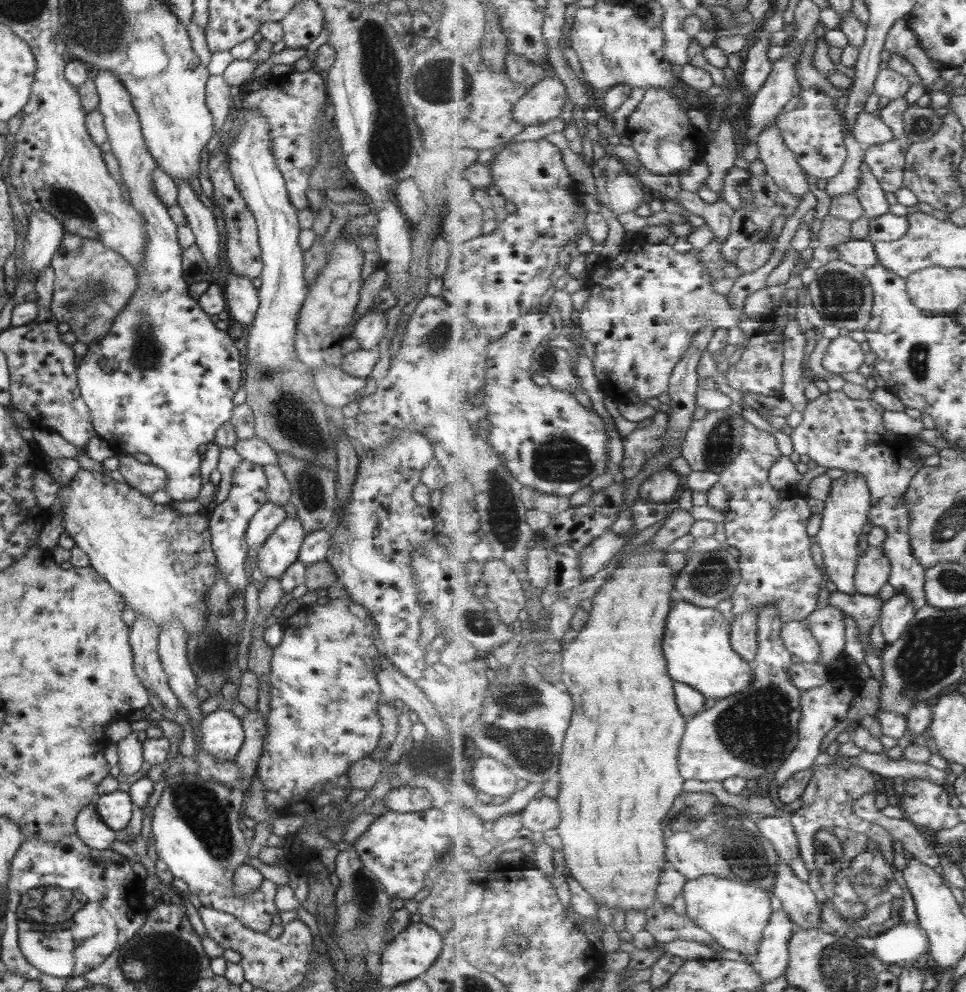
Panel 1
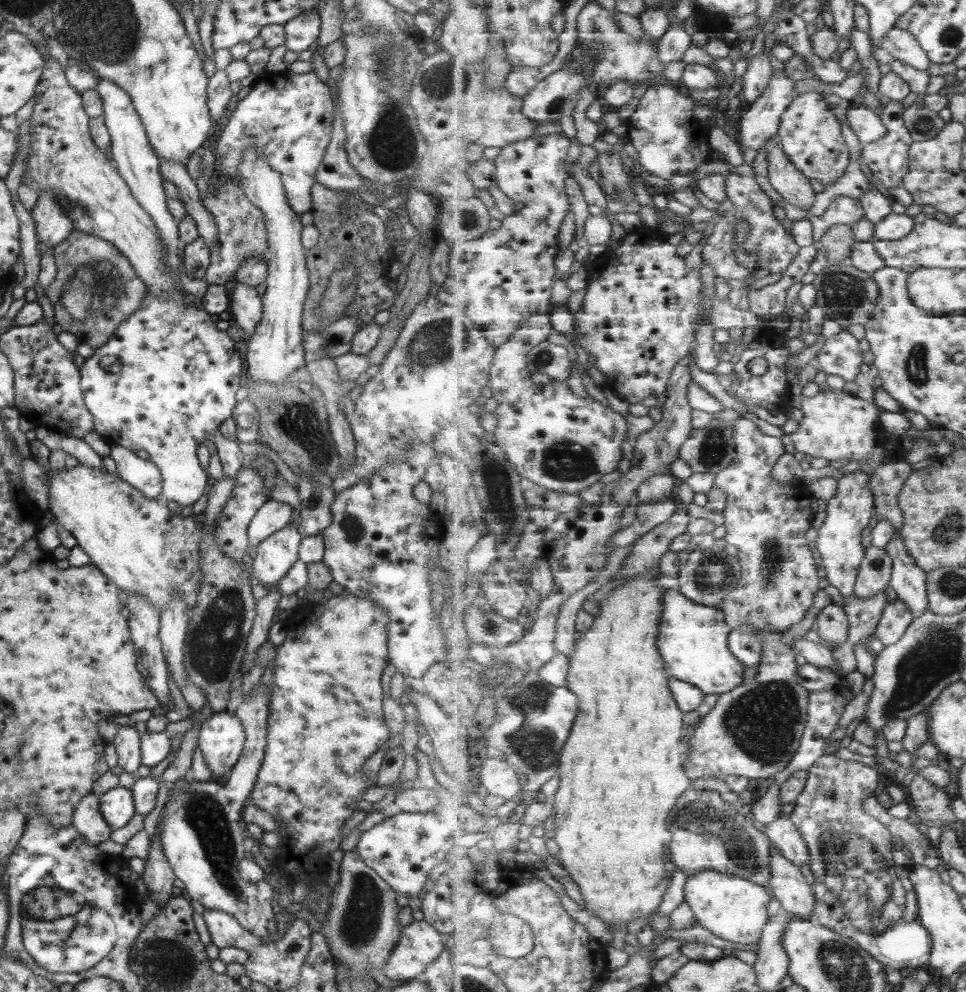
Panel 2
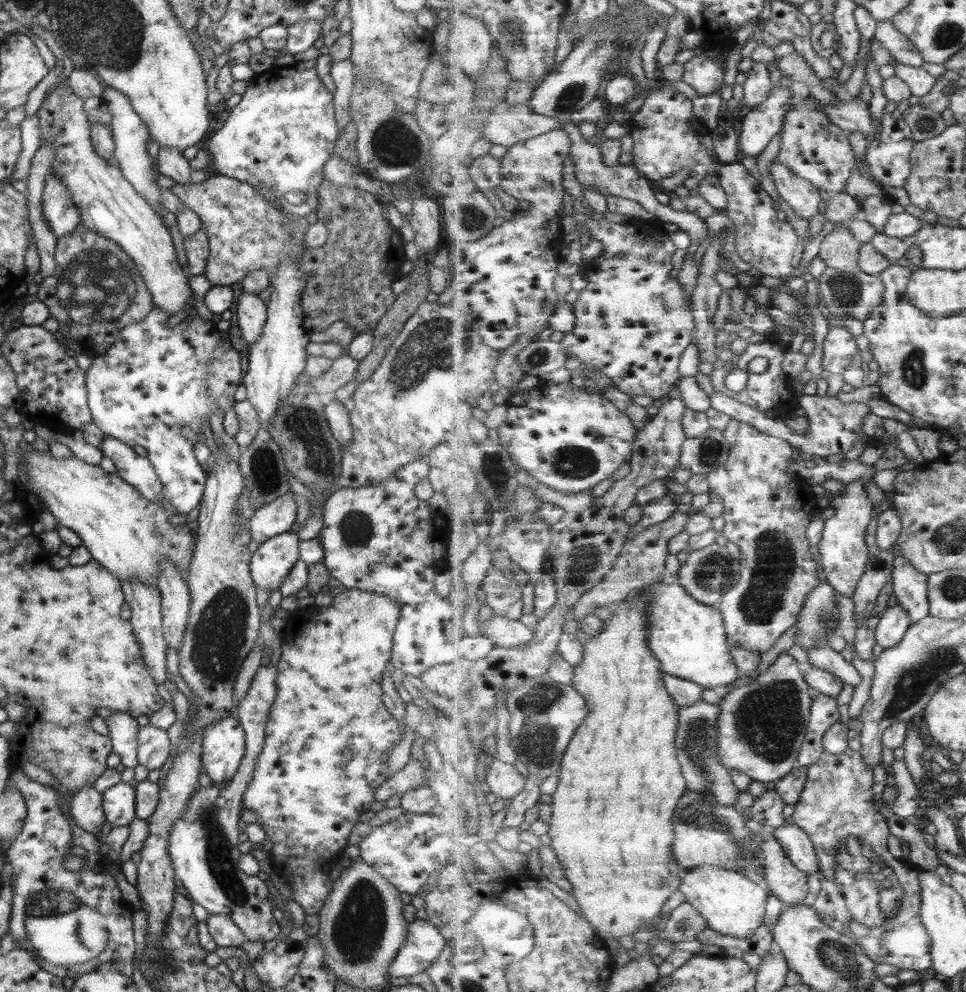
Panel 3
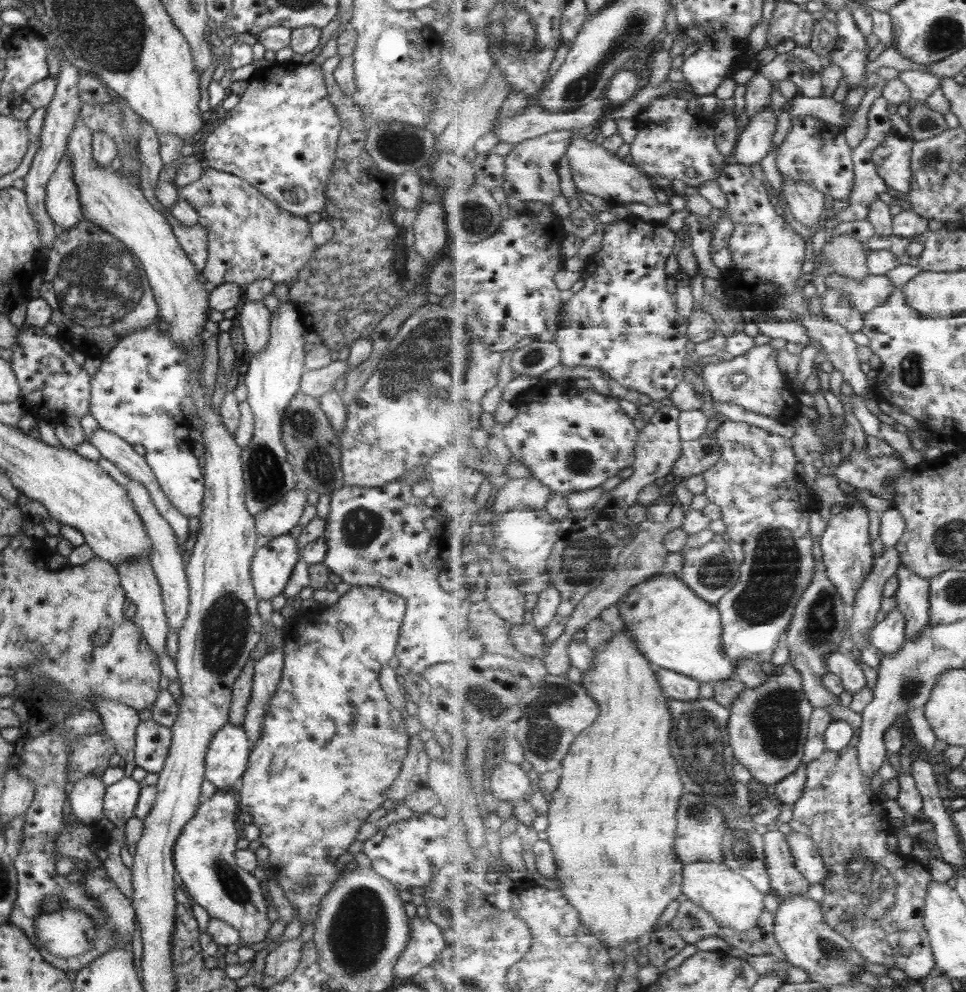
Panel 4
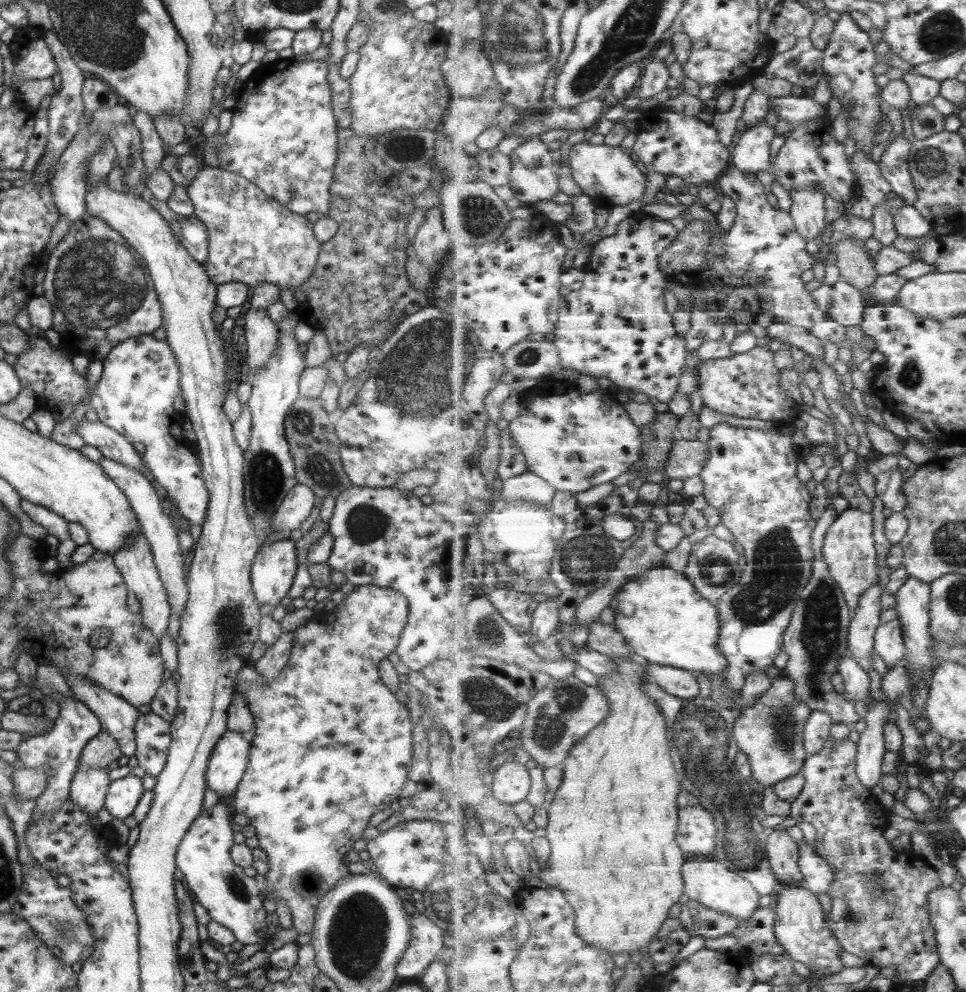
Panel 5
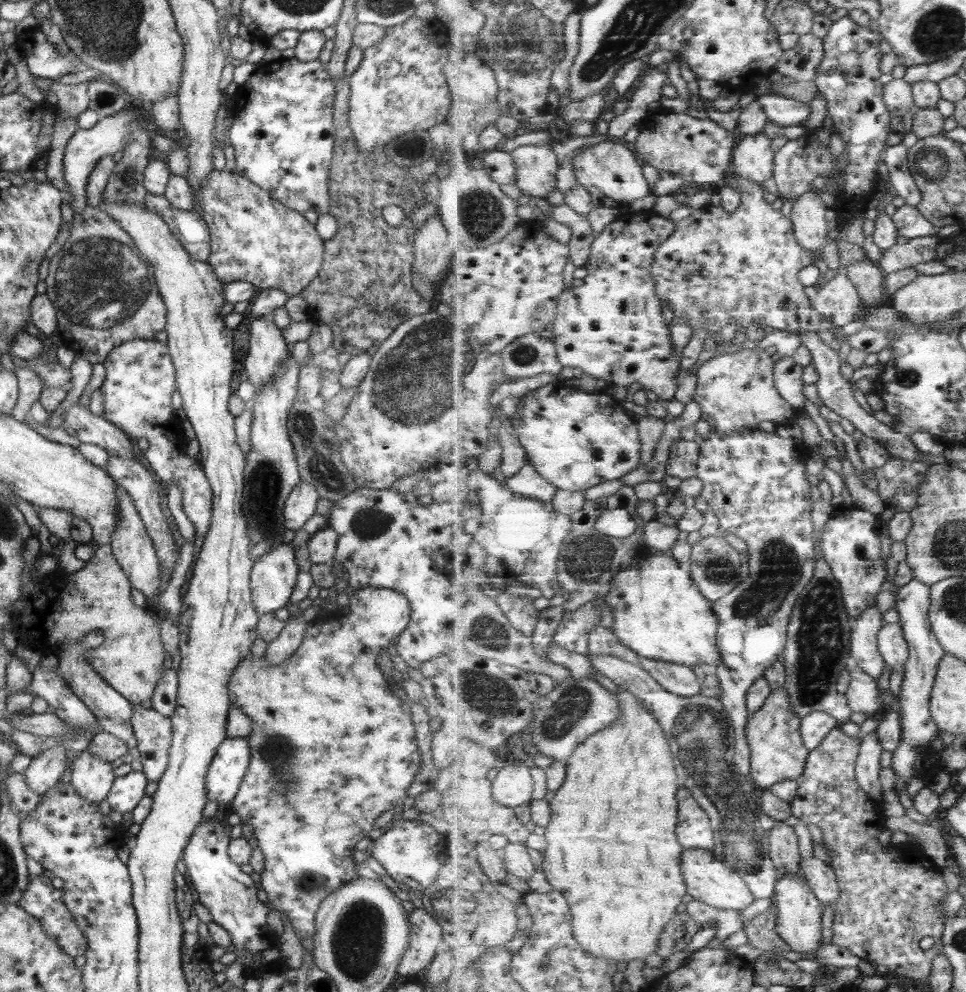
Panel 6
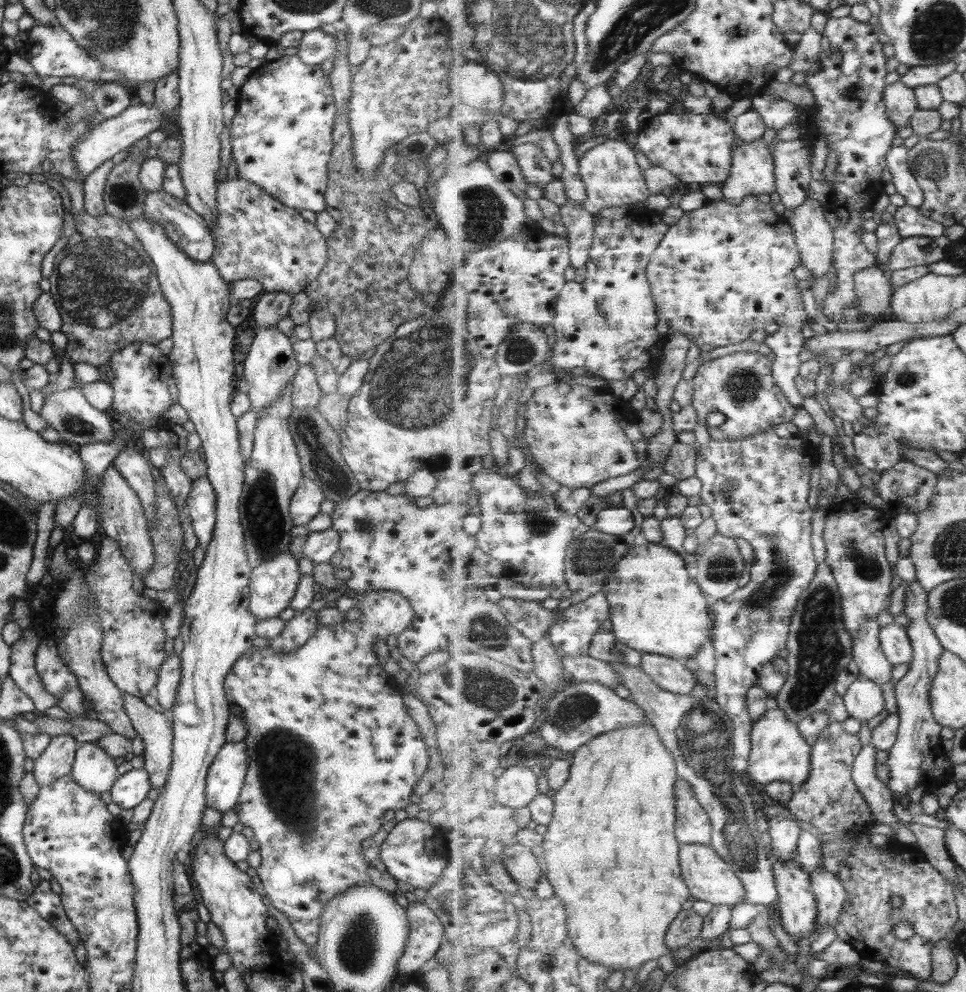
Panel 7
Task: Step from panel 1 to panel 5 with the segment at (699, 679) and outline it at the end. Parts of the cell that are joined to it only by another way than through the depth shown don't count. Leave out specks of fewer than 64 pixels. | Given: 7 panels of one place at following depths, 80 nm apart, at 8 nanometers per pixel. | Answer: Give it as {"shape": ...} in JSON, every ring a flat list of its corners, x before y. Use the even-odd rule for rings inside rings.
{"shape":[[661,564,631,576,609,607,616,615,613,624,639,659,707,676,721,676,727,669,728,661,719,644,722,622,718,608,695,589,686,572]]}

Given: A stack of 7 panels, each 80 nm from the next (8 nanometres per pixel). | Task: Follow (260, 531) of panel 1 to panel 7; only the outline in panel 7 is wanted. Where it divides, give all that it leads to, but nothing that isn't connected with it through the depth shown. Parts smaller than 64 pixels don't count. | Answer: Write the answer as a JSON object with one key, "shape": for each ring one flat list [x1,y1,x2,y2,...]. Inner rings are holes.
{"shape":[[303,476,288,502,291,525,305,527,313,516,320,513,319,504,323,499,321,489]]}

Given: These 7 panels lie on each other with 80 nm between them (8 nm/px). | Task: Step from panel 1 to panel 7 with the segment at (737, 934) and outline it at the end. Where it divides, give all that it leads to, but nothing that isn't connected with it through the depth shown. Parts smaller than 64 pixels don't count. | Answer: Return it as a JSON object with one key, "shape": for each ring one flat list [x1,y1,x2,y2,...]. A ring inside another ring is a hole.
{"shape":[[683,843,680,850,680,864,683,878,696,899,711,902,714,905,726,904,734,907,736,904,742,904,746,896,742,879,734,871,732,864,723,860,711,844]]}

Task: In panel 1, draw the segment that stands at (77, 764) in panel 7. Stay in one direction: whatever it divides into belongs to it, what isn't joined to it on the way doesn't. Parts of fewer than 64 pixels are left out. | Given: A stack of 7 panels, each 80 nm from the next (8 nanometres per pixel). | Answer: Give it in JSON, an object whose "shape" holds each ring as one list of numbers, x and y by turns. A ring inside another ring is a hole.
{"shape":[[93,803,79,811,74,823,76,835,91,850,109,849,116,840,115,831,98,818]]}

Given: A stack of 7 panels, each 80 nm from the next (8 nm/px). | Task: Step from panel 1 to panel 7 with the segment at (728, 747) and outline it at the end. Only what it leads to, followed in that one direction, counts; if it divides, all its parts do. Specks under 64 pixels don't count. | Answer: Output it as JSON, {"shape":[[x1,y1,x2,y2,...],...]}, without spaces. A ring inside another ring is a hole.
{"shape":[[771,702,769,710,753,723,752,751,747,778,765,785,783,780,796,787,802,787,811,772,812,746,803,738,798,723,787,718,784,710]]}

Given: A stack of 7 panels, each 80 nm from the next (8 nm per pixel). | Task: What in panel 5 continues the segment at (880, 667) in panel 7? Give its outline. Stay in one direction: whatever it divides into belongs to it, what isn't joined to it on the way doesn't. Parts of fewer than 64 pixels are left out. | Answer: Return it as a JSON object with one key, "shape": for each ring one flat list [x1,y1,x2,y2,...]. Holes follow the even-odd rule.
{"shape":[[879,584,871,586,861,600,859,606,853,611,852,621,848,632,848,646,853,658,861,664,865,671,874,670,871,653,875,652,875,639,877,629,881,626,881,596,884,590]]}

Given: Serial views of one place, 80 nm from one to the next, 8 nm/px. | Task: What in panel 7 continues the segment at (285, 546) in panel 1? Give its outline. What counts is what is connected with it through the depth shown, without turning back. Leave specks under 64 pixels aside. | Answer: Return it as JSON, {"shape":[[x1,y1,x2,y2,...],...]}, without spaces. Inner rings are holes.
{"shape":[[281,552,267,562,261,562,257,568,250,571,248,582,249,612,256,616,257,620,277,617,277,614,287,608,300,580,298,563,290,552]]}

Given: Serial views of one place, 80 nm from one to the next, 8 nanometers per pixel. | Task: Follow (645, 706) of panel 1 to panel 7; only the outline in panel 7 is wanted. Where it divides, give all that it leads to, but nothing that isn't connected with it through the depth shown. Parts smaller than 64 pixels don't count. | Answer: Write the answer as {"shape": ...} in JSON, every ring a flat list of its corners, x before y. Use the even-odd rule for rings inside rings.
{"shape":[[654,725,623,727,619,730,596,736,589,743,578,748,572,754,571,761,570,779,563,788,553,794,555,814,551,824,547,827,547,831,544,834,544,843,542,844,544,851,541,858,545,865,545,874,555,894,561,897,566,904,570,937,578,951,584,957,587,957,587,960,595,961,610,968,611,972,617,972,617,970,621,972,621,970,625,969,635,973,641,964,645,964,645,962,649,962,653,958,661,958,665,954,672,953,672,950,666,945,667,931,670,930,671,923,683,910,681,906,692,895,682,875,682,865,680,864,682,844,679,844,679,840,675,836,675,822,678,822,678,807,675,794,675,785,679,779,678,768,672,752,664,744,664,740,659,736,658,730]]}

